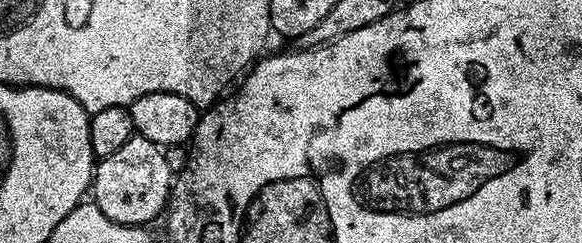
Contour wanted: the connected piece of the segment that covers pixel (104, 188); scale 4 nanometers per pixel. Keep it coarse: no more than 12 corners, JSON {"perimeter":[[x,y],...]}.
{"perimeter":[[134,135],[95,162],[91,200],[119,225],[163,214],[174,175]]}

